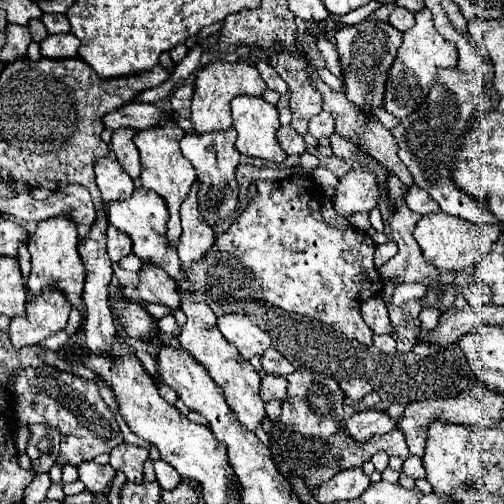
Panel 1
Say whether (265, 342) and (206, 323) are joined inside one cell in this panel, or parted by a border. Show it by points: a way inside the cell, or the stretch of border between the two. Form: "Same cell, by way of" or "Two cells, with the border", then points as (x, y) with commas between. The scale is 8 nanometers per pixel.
Two cells, with the border (217, 317), (218, 330), (230, 344), (236, 347), (238, 360), (240, 362), (249, 362)

